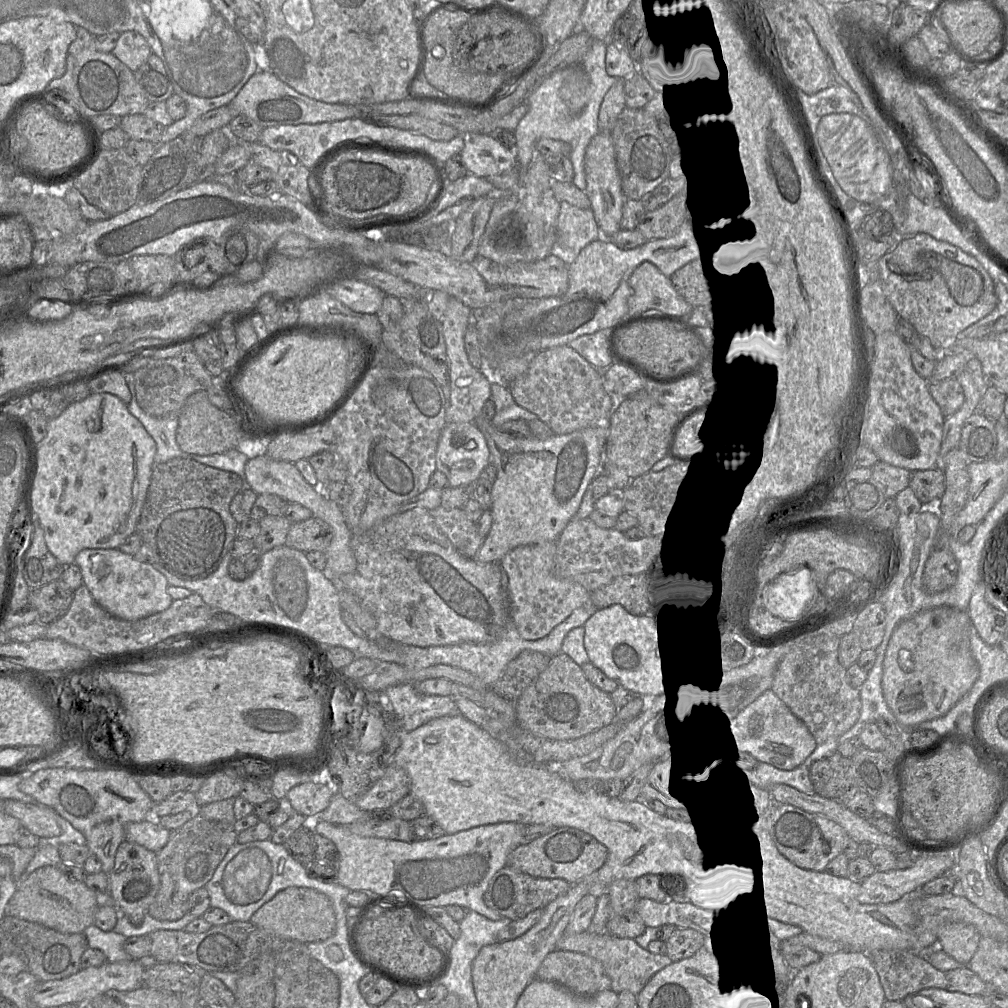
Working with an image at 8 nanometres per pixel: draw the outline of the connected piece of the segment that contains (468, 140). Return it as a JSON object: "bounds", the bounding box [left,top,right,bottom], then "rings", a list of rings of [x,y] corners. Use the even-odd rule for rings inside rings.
{"bounds":[460,134,516,178],"rings":[[[476,134],[463,137],[465,145],[460,156],[469,174],[486,178],[516,166],[515,149],[506,148],[494,136]]]}

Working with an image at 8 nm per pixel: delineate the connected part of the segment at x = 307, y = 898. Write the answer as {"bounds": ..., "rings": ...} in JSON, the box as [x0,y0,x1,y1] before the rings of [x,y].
{"bounds":[250,887,336,944],"rings":[[[288,887],[280,890],[252,915],[250,922],[281,939],[291,939],[305,944],[328,939],[336,928],[331,900],[325,894],[305,887]]]}

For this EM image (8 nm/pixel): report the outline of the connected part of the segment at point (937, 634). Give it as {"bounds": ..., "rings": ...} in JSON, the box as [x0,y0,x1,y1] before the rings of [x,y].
{"bounds":[881,606,979,731],"rings":[[[939,606],[901,621],[888,642],[881,688],[902,731],[944,716],[972,688],[979,667],[970,650],[968,611]]]}

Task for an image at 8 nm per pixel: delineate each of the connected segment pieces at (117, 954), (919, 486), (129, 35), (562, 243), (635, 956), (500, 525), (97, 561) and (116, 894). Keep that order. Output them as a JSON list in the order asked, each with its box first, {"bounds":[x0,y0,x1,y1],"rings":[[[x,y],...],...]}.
[{"bounds":[83,925,132,962],"rings":[[[94,925],[87,927],[83,933],[87,938],[88,946],[101,950],[108,962],[122,962],[132,959],[124,950],[127,938],[120,933],[103,931]]]},{"bounds":[908,468,945,507],"rings":[[[941,468],[910,472],[908,486],[924,507],[934,507],[945,490],[945,477]]]},{"bounds":[111,31,152,71],"rings":[[[126,31],[120,34],[111,53],[131,71],[136,71],[147,61],[152,50],[141,34],[135,31]]]},{"bounds":[552,201,608,265],"rings":[[[567,201],[560,202],[557,240],[552,254],[569,265],[586,245],[604,238],[608,237],[603,235],[591,208],[581,209]]]},{"bounds":[556,931,673,995],"rings":[[[588,931],[576,935],[563,935],[556,944],[556,949],[575,951],[598,960],[611,979],[611,990],[619,994],[627,990],[635,995],[658,971],[673,963],[666,954],[656,954],[641,947],[636,938],[619,938],[609,933],[593,934]]]},{"bounds":[473,414,609,563],"rings":[[[482,414],[473,422],[484,435],[490,451],[490,463],[497,469],[496,480],[491,489],[492,526],[473,558],[478,562],[499,563],[507,552],[517,546],[556,541],[578,511],[589,484],[603,470],[603,454],[609,427],[588,427],[546,439],[533,436],[509,438],[502,435],[492,420],[487,420]]]},{"bounds":[75,548,173,620],"rings":[[[87,548],[75,557],[83,584],[95,601],[111,615],[124,620],[138,620],[167,609],[173,599],[167,592],[167,578],[150,563],[140,562],[119,548]]]},{"bounds":[108,840,160,925],"rings":[[[124,840],[116,851],[115,864],[108,878],[109,894],[120,915],[126,916],[134,925],[140,925],[144,917],[148,915],[149,905],[160,887],[156,852]]]}]

